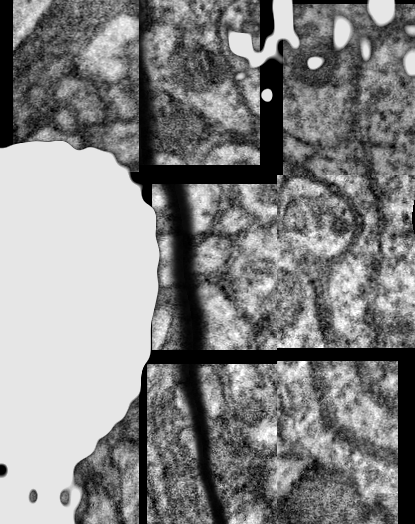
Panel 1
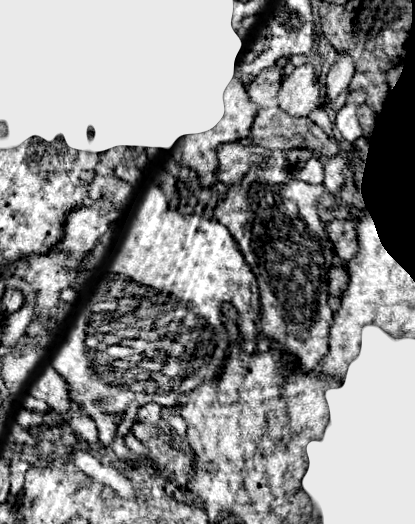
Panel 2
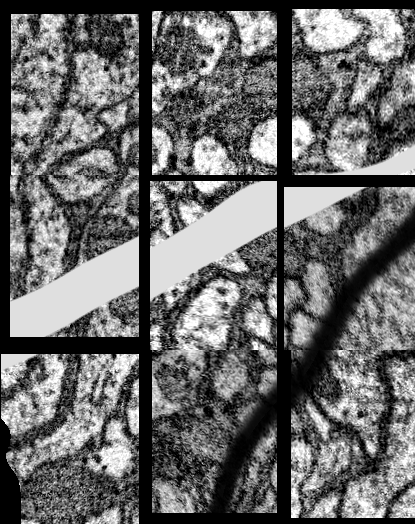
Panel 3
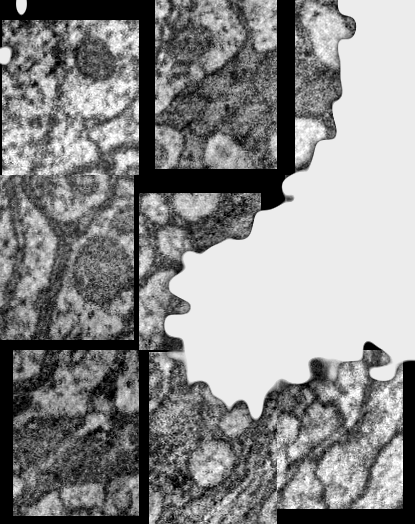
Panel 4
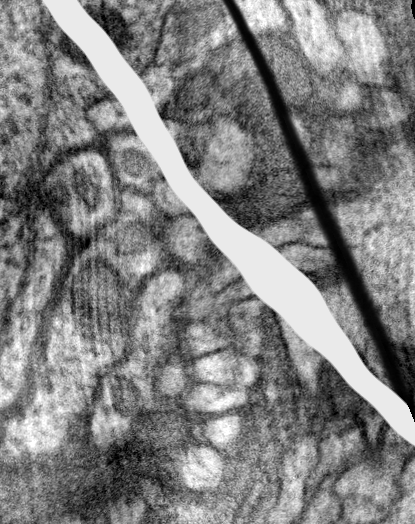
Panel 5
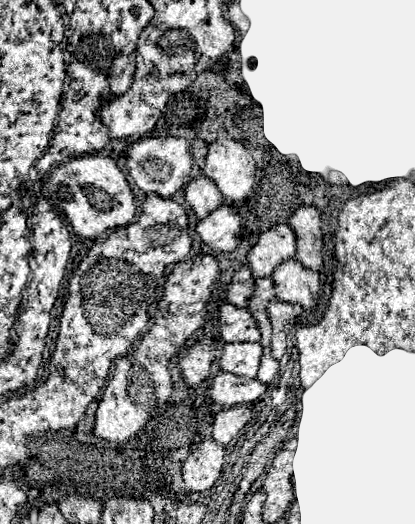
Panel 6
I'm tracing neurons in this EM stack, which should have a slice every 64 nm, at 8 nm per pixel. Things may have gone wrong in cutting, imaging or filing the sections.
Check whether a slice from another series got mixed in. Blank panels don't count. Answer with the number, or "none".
2

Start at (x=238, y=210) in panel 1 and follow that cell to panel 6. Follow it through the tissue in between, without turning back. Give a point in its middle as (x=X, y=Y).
(x=203, y=197)

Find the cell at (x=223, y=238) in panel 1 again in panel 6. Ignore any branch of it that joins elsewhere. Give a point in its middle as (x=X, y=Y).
(x=220, y=230)

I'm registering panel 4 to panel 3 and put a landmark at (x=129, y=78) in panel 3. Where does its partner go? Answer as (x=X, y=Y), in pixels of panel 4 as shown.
(x=117, y=97)

